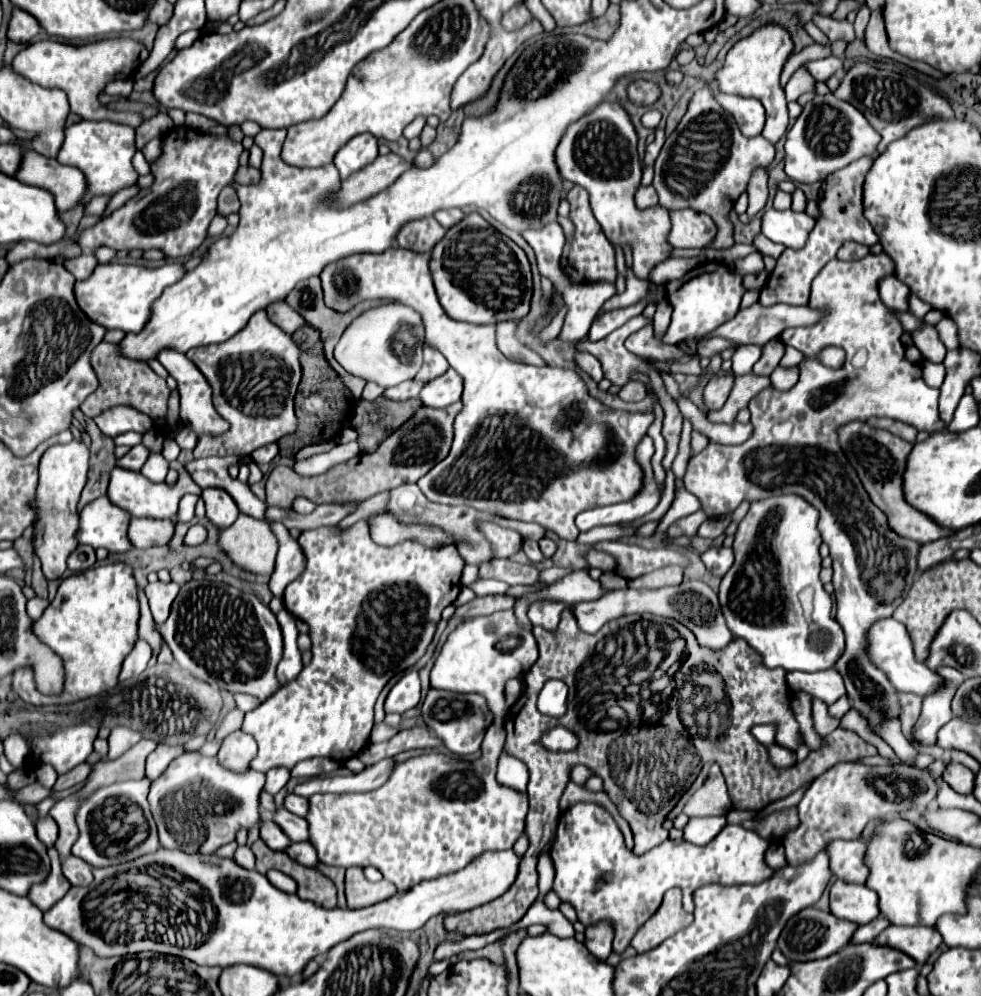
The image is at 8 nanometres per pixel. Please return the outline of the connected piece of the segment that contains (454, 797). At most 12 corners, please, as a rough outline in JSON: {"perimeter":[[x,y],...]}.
{"perimeter":[[428,753],[368,793],[312,795],[320,861],[398,891],[512,849],[528,797]]}

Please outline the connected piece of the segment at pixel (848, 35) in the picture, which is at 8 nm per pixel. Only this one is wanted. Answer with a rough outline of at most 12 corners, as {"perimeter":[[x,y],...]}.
{"perimeter":[[818,15],[812,21],[830,43],[854,39],[852,23]]}

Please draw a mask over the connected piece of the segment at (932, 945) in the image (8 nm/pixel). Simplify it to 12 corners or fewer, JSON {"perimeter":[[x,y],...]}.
{"perimeter":[[888,925],[874,941],[918,965],[942,943],[932,927]]}

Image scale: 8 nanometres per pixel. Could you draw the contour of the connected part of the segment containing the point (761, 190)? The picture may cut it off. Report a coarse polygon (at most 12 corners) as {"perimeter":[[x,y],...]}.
{"perimeter":[[758,169],[748,183],[748,208],[753,218],[766,205],[768,172]]}

